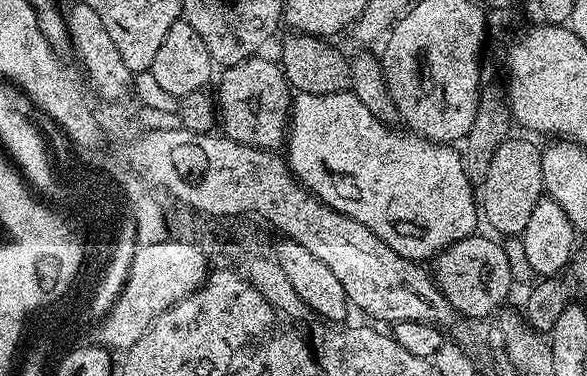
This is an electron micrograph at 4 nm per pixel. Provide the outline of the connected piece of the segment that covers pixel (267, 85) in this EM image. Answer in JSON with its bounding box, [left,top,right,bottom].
[216,55,292,149]

